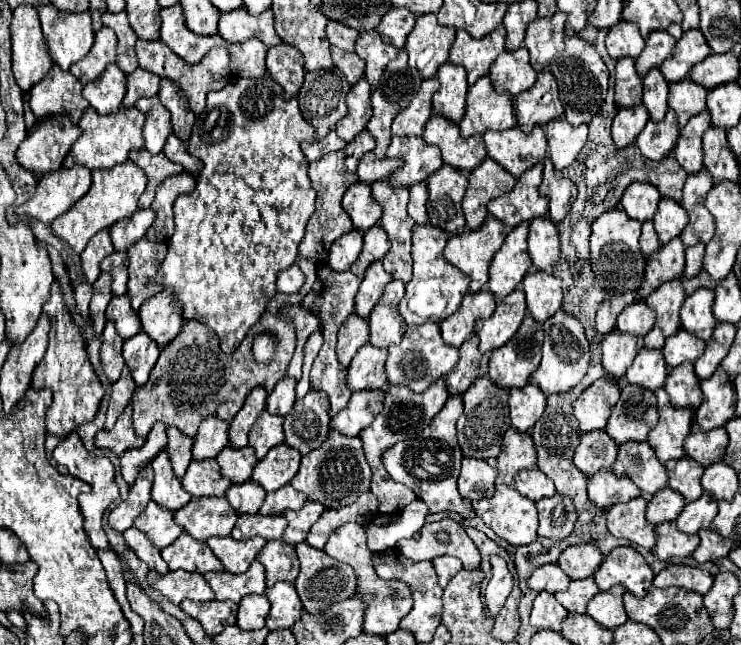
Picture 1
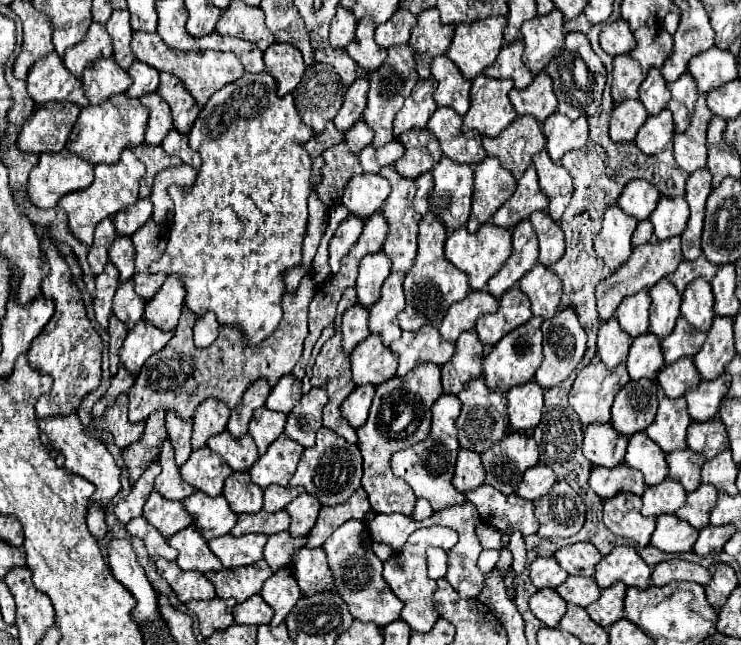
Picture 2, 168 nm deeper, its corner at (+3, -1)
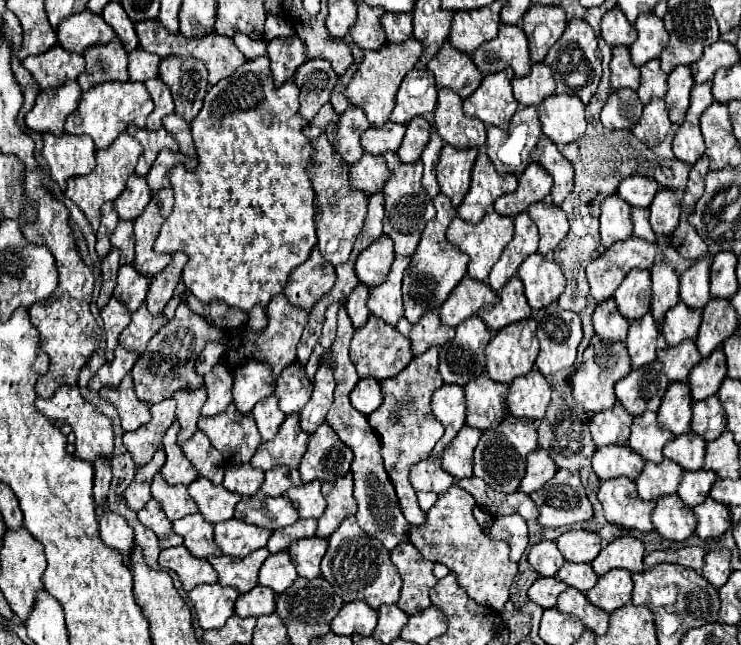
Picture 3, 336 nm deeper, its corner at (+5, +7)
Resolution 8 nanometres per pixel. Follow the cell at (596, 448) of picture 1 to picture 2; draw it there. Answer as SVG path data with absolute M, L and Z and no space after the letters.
M594 423L584 431L582 451L592 465L598 467L614 467L622 463L626 453L628 439L622 435L614 435L614 427L610 423Z

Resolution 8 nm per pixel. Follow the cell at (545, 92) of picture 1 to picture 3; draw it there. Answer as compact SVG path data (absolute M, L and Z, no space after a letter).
M536 63L532 65L530 75L512 79L514 97L520 105L534 105L538 107L546 97L554 95L554 77L548 65Z

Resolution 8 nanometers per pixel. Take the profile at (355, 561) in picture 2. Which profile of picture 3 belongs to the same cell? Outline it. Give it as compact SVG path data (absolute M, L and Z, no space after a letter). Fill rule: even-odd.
M348 515L340 527L328 537L328 551L322 559L322 577L332 583L334 591L346 601L364 601L372 609L380 609L382 605L396 603L398 593L402 587L402 579L396 571L396 567L390 561L390 553L378 539L372 539L366 535L354 515ZM348 587L362 587L360 591L348 591Z

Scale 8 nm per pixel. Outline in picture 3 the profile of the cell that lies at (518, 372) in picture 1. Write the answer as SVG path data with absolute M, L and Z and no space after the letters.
M522 319L500 329L488 343L486 373L498 383L510 383L514 377L526 375L538 357L536 321Z

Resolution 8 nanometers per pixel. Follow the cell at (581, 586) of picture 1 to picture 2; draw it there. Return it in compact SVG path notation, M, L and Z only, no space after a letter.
M568 577L558 589L556 589L568 603L588 607L600 597L600 587L596 585L594 577Z

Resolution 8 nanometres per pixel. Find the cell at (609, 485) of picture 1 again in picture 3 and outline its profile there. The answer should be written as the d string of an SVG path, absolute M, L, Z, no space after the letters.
M602 447L596 449L592 457L592 467L600 481L614 477L628 477L634 481L642 473L644 459L632 453L630 447Z

